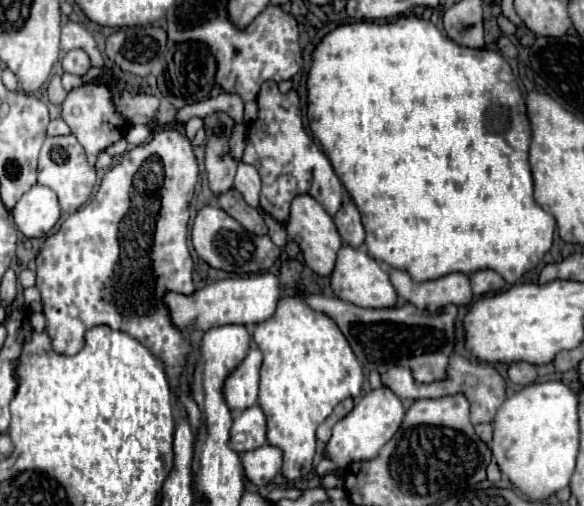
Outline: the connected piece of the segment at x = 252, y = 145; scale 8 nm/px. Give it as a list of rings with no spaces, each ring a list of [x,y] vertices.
[[[265,81],[257,95],[257,105],[259,117],[249,129],[243,161],[255,165],[261,175],[261,207],[275,219],[281,219],[279,223],[285,223],[293,197],[311,193],[329,215],[335,215],[341,207],[341,181],[325,153],[313,147],[313,139],[303,129],[299,95],[295,91],[283,95],[275,81]]]

